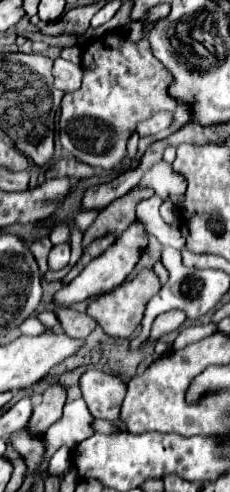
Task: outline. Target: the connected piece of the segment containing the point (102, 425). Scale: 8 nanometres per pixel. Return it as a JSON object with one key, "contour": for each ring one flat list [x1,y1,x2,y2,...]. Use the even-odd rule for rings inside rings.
{"contour":[[93,420,93,430,95,432,101,432,101,434,115,434,115,432,121,432,117,424,111,424,109,420]]}

